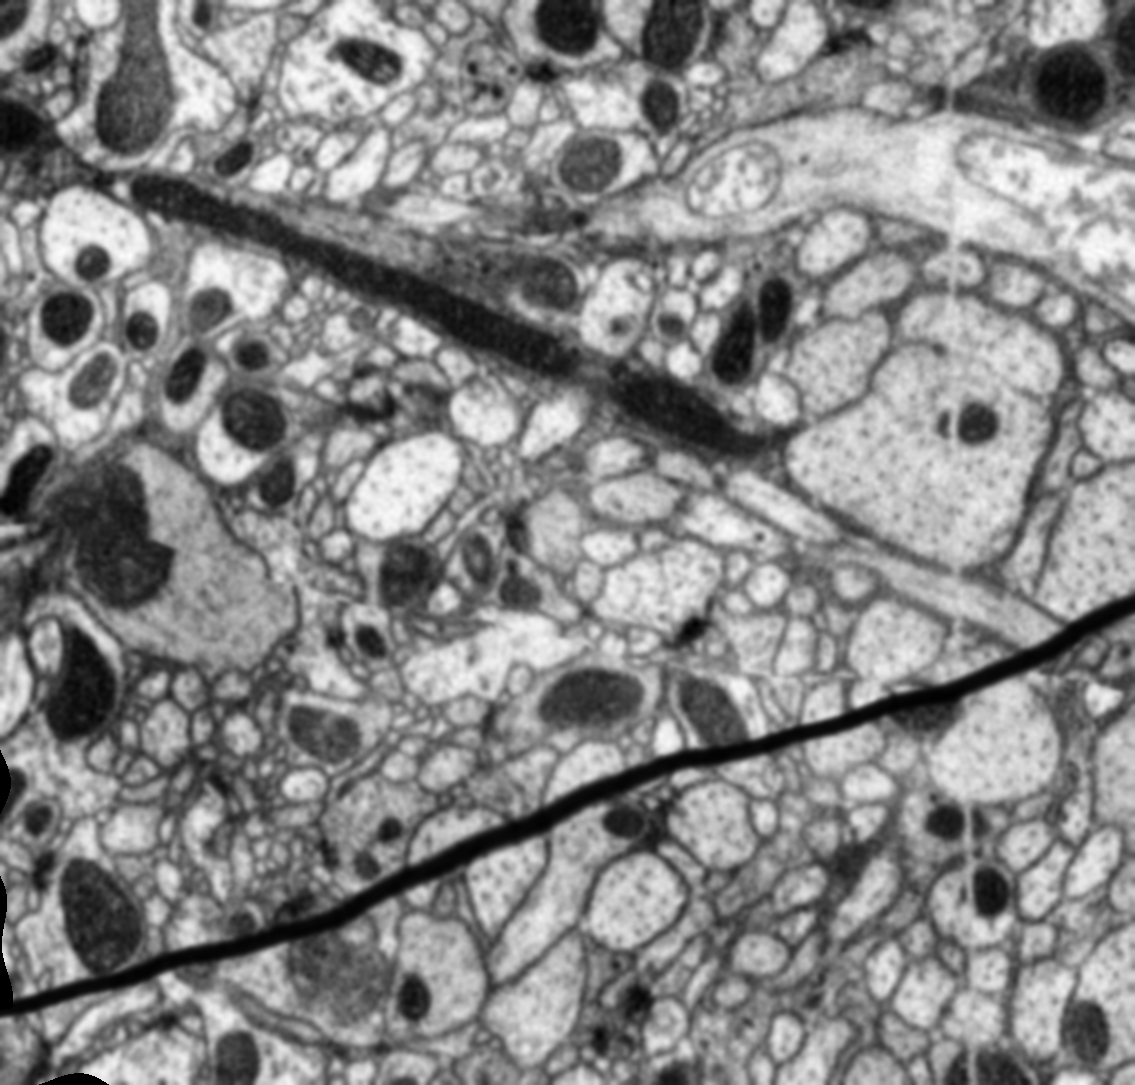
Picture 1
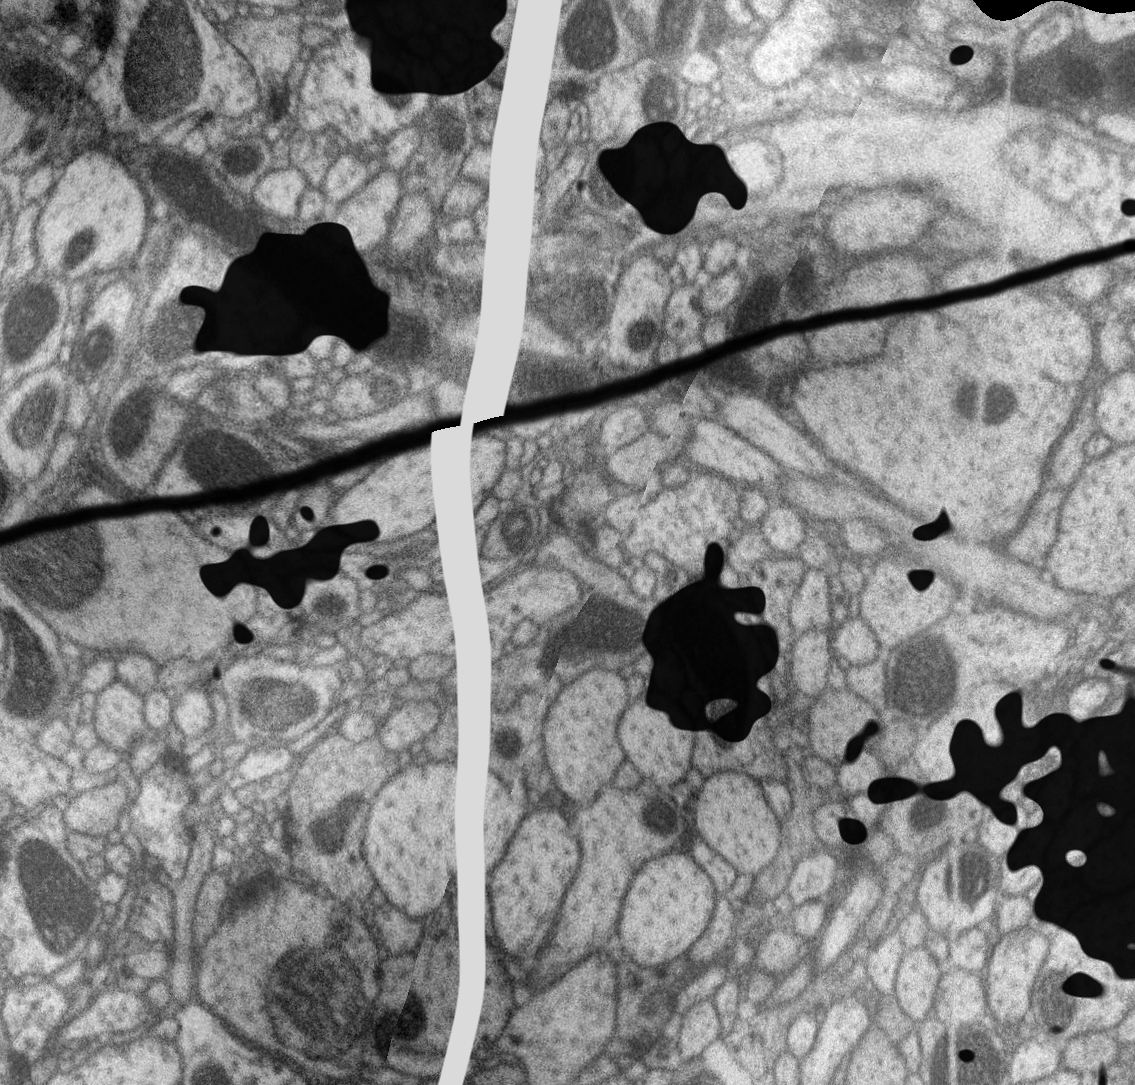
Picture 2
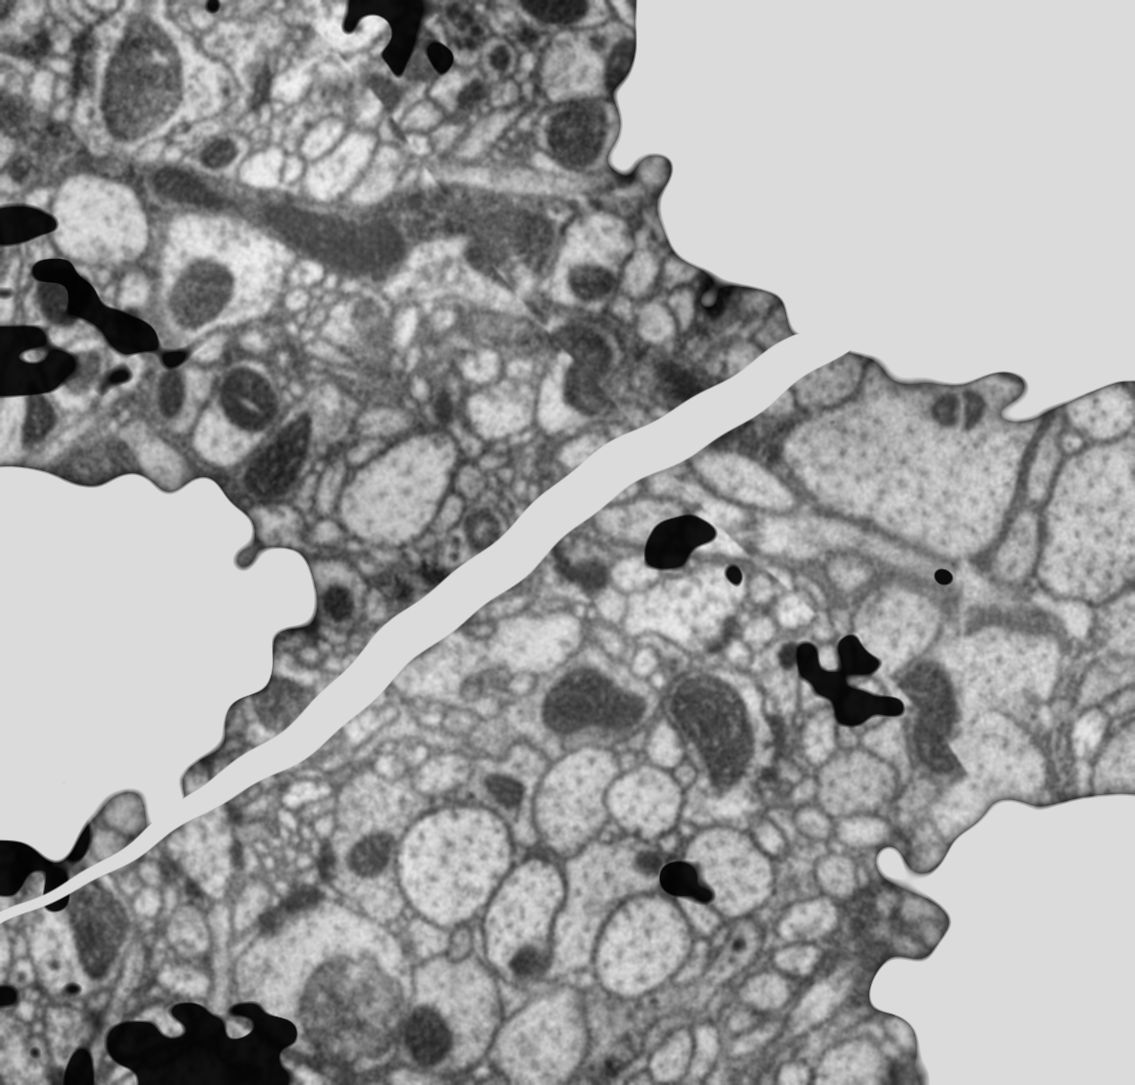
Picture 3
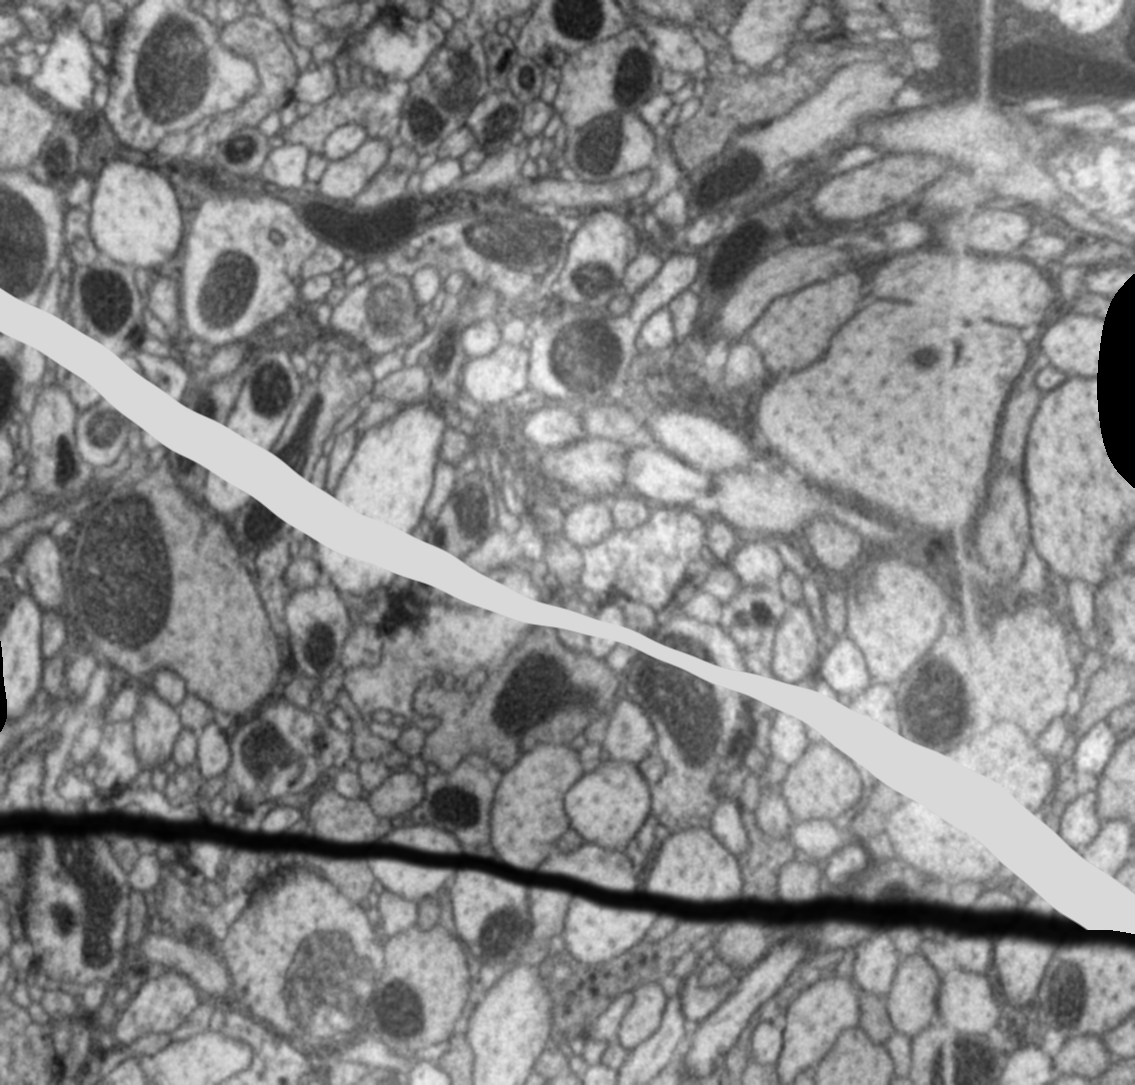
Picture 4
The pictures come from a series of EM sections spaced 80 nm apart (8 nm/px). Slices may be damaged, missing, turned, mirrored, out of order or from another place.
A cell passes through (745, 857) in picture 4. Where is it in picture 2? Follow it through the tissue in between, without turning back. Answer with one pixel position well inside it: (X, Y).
(797, 835)

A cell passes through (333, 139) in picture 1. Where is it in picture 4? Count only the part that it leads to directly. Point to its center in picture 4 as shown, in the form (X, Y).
(346, 140)

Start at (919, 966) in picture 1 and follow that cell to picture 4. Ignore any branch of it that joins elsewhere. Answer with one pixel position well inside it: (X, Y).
(911, 1002)

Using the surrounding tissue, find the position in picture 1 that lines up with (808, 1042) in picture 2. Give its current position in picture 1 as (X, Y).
(793, 1050)

